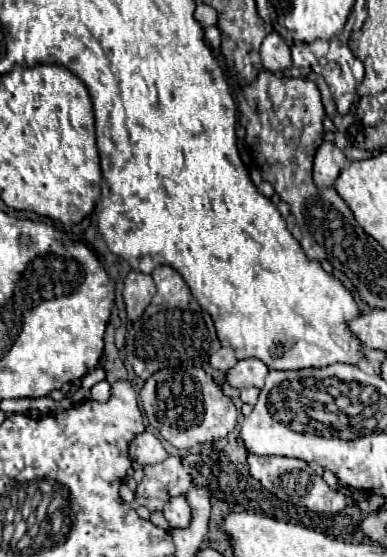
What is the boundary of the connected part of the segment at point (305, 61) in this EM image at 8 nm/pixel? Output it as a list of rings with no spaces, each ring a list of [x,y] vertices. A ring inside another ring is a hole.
[[[299,43],[293,47],[293,65],[295,67],[309,67],[315,61],[307,43]]]

